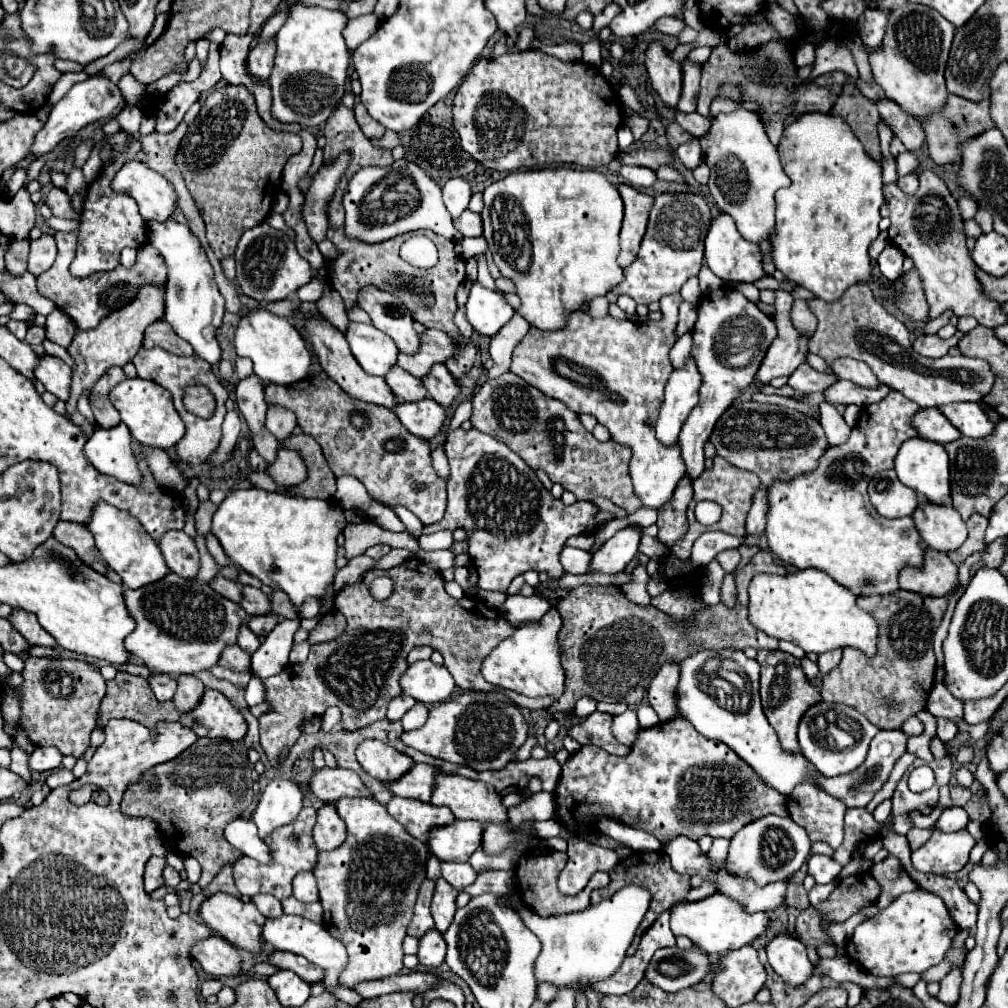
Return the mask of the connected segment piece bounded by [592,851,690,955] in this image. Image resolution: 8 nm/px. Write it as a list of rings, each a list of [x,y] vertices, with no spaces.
[[[632,851],[628,857],[620,859],[618,865],[608,871],[608,875],[610,875],[610,883],[608,883],[606,887],[602,887],[602,889],[594,889],[594,891],[592,891],[592,903],[602,901],[602,899],[608,897],[612,891],[618,891],[620,887],[630,885],[630,883],[640,885],[640,887],[646,887],[646,889],[652,893],[650,909],[648,909],[644,921],[640,923],[640,927],[638,927],[638,931],[636,931],[636,937],[634,937],[634,941],[632,941],[632,945],[630,945],[630,949],[628,949],[628,955],[634,955],[636,949],[638,949],[638,943],[640,943],[642,933],[652,927],[652,923],[658,919],[658,915],[664,913],[664,911],[668,911],[668,909],[672,909],[678,901],[682,901],[682,899],[688,895],[688,891],[690,891],[690,877],[688,877],[688,875],[678,875],[678,873],[670,867],[668,855],[664,855],[662,851],[654,851],[654,853],[638,853],[638,851]]]

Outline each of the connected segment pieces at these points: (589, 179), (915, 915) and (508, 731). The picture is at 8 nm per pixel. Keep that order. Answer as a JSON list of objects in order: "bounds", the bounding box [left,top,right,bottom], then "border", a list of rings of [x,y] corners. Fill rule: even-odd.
[{"bounds":[484,169,624,331],"border":[[[538,169],[514,171],[492,183],[484,191],[484,237],[494,255],[494,263],[502,277],[510,279],[520,297],[516,313],[532,327],[542,331],[558,331],[566,325],[570,313],[580,311],[594,297],[610,293],[622,283],[622,267],[616,263],[620,253],[618,233],[624,219],[622,197],[602,173],[592,169]],[[496,197],[512,197],[522,207],[530,225],[532,255],[526,271],[518,271],[516,261],[498,247],[492,227],[492,203]]]},{"bounds":[846,889,958,977],"border":[[[916,889],[914,893],[902,893],[882,909],[880,915],[858,925],[850,945],[846,947],[846,955],[872,975],[892,977],[910,971],[920,973],[938,965],[946,957],[956,933],[958,927],[954,925],[944,901],[934,893]]]},{"bounds":[402,691,528,771],"border":[[[498,691],[460,693],[450,701],[434,705],[428,721],[416,731],[404,731],[402,743],[420,753],[472,767],[474,771],[502,769],[516,759],[516,751],[528,737],[528,725],[518,707]]]}]

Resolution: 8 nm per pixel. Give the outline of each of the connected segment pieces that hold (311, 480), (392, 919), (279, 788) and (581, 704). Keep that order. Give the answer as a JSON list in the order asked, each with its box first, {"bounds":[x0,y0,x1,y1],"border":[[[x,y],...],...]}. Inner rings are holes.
[{"bounds":[280,433,336,499],"border":[[[306,433],[288,437],[286,443],[280,443],[288,449],[298,449],[308,467],[308,479],[298,487],[292,487],[292,495],[296,497],[320,497],[330,499],[336,493],[336,477],[332,475],[320,445]]]},{"bounds":[314,799,428,987],"border":[[[340,799],[336,809],[348,825],[348,837],[342,847],[320,853],[314,877],[320,891],[320,903],[324,907],[324,927],[338,941],[342,941],[348,951],[348,965],[340,975],[340,985],[354,987],[360,981],[390,977],[402,971],[402,941],[412,919],[418,887],[426,879],[428,849],[422,841],[410,837],[406,829],[386,811],[386,807],[376,803],[376,799]]]},{"bounds":[252,779,304,839],"border":[[[272,779],[260,795],[256,811],[252,815],[260,837],[264,839],[274,829],[292,823],[302,809],[302,799],[304,795],[294,779]]]},{"bounds":[574,697,596,717],"border":[[[588,697],[578,699],[578,703],[576,703],[574,707],[574,713],[576,713],[578,717],[588,717],[588,715],[594,713],[594,711],[596,711],[596,701],[594,701],[594,699],[588,699]]]}]

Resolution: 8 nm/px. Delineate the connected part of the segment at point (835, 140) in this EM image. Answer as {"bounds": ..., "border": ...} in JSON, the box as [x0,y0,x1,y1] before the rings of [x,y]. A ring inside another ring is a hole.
{"bounds":[772,113,884,301],"border":[[[830,113],[802,115],[802,119],[786,125],[778,153],[786,175],[792,179],[792,185],[776,193],[778,207],[772,235],[774,265],[786,275],[786,279],[810,289],[816,297],[824,301],[836,301],[850,285],[866,283],[870,279],[872,265],[868,247],[880,233],[880,207],[884,203],[882,167],[868,155],[856,135],[850,131],[848,123]]]}

